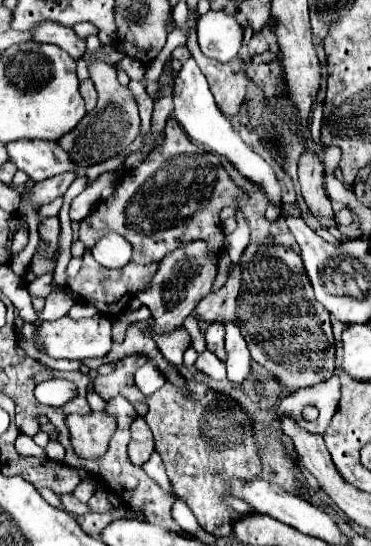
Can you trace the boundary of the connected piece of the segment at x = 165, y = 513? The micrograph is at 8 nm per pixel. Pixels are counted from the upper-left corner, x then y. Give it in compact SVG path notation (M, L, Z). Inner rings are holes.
M117 396L114 399L108 401L106 412L112 416L118 418L118 424L120 424L120 430L114 434L112 442L110 442L110 448L106 452L106 456L102 460L78 460L78 456L74 456L74 452L66 452L66 464L68 466L74 466L74 468L84 468L88 470L94 478L98 478L108 490L112 490L114 494L122 496L122 500L130 506L130 510L136 512L136 518L142 520L142 522L148 522L148 524L162 524L162 526L168 526L168 528L174 528L174 530L180 530L180 526L172 520L172 504L174 504L174 496L170 492L164 492L152 478L146 476L146 472L142 468L134 468L128 460L128 454L126 454L126 446L130 442L130 424L134 422L136 418L136 412L132 408L132 404L122 396Z

